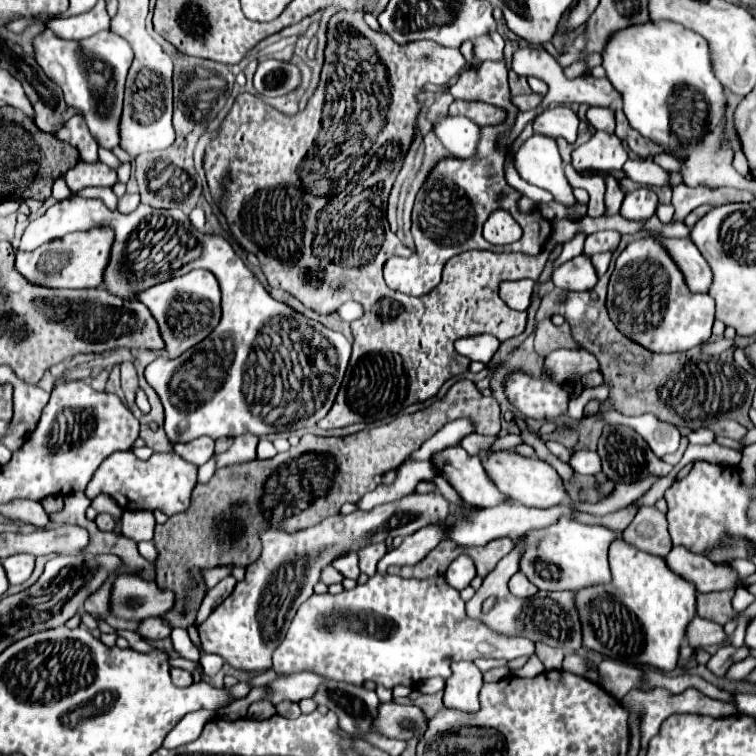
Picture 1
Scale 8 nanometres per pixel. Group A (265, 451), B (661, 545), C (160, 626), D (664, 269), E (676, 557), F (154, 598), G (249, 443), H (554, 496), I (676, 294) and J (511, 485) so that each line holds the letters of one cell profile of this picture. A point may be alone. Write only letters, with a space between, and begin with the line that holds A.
A
B
C
D I
E
F
G
H J

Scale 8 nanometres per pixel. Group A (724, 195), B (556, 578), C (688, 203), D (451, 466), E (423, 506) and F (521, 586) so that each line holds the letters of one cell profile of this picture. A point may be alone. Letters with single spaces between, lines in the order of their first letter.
A C
B
D
E
F

